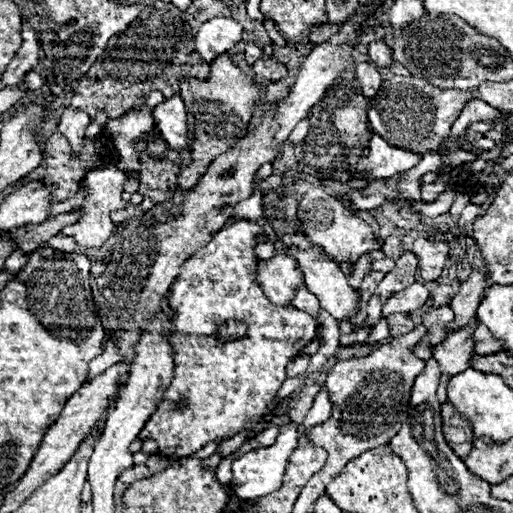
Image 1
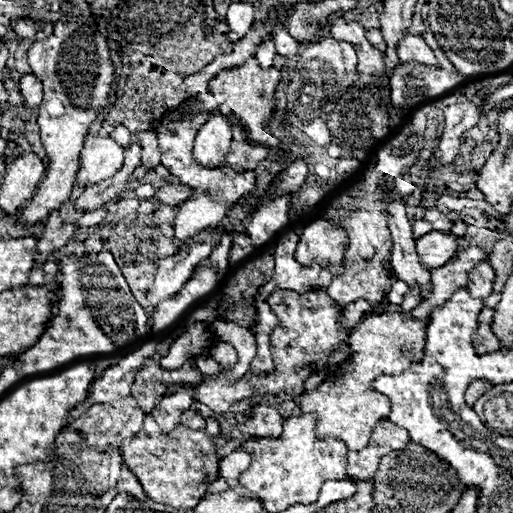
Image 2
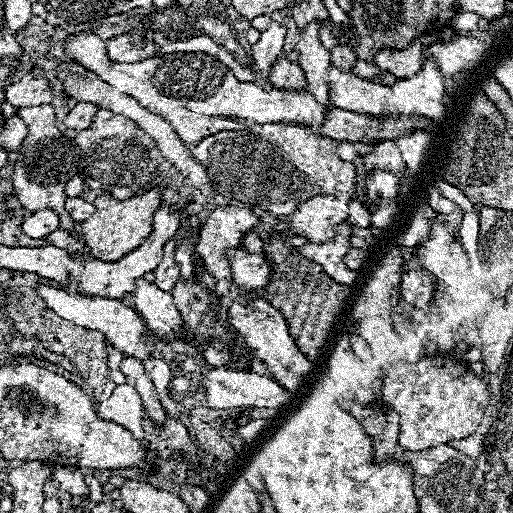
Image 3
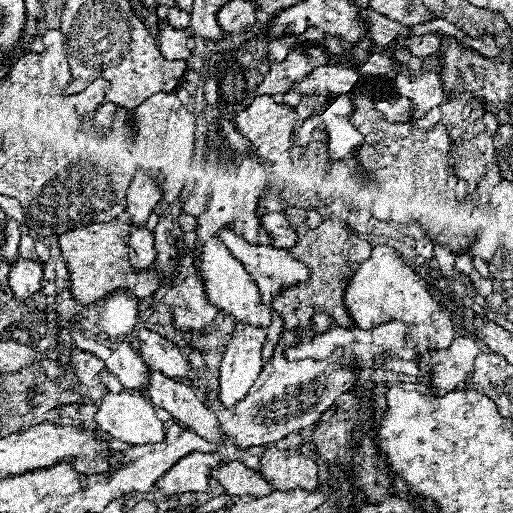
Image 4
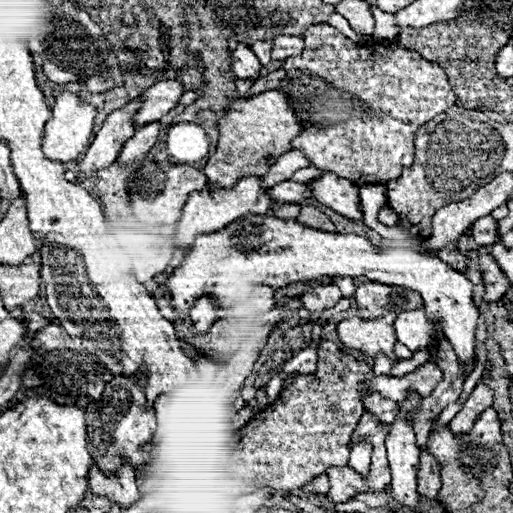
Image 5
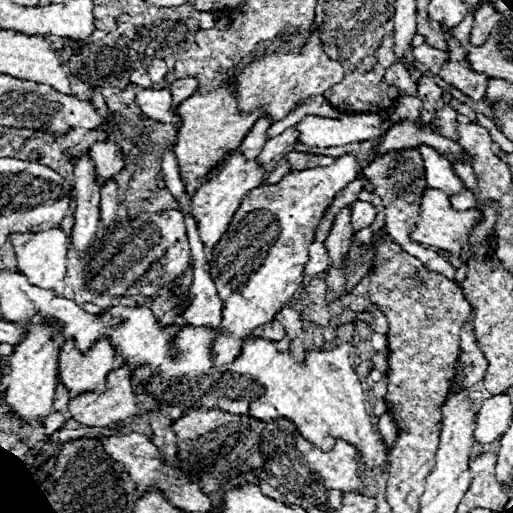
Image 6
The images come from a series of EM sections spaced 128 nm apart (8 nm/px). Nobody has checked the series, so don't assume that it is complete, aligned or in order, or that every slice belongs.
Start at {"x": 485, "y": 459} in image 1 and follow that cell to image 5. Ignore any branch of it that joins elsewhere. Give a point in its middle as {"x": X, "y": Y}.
{"x": 257, "y": 251}

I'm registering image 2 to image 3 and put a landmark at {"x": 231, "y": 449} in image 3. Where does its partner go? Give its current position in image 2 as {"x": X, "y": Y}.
{"x": 94, "y": 266}

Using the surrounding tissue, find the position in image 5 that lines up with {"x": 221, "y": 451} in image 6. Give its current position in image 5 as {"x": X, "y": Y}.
{"x": 72, "y": 380}

